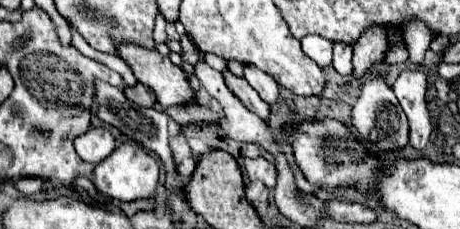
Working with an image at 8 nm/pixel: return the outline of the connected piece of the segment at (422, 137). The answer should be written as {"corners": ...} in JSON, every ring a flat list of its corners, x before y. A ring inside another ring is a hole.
{"corners":[[415,69,403,71,393,83,393,91,409,119,409,143,415,149,423,149,429,143,429,137,435,129,425,101,427,93,425,73]]}

